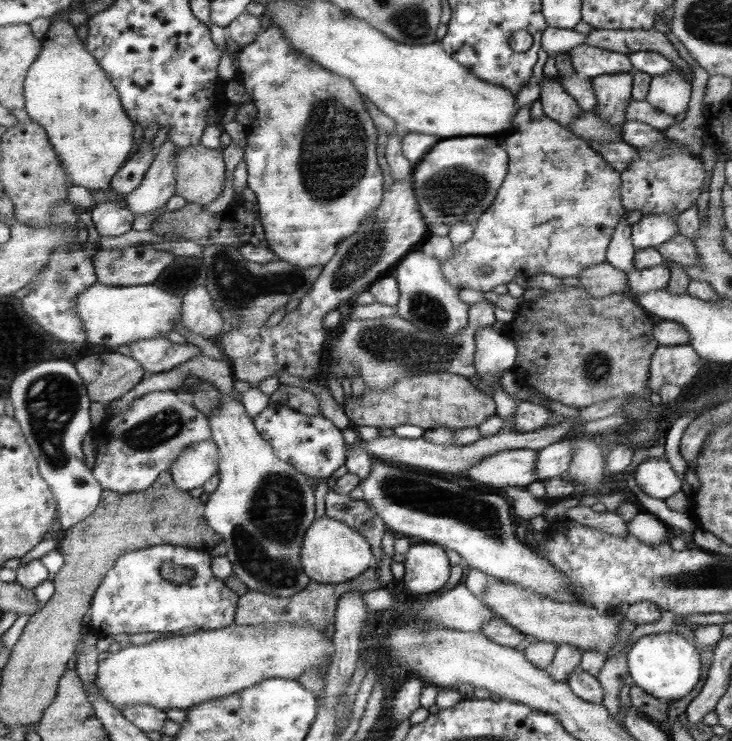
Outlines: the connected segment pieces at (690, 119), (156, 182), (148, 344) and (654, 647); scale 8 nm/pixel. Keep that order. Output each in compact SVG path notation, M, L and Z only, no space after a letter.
M668 31L665 37L671 42L671 45L677 51L677 55L691 68L692 78L689 81L691 93L688 108L685 111L685 118L680 122L672 124L672 126L662 131L661 134L672 141L688 146L694 156L702 159L701 150L704 146L700 144L702 142L702 129L705 125L702 111L705 87L709 75L695 64L695 60L689 56L687 49L671 34L671 31Z
M166 138L141 182L124 196L125 208L133 217L153 213L155 209L164 207L165 202L174 195L174 154L177 151L177 147Z
M151 337L125 343L115 348L115 352L138 361L149 374L171 370L177 364L201 355L201 350L195 345L172 343L165 337Z
M679 634L643 635L626 650L625 662L628 675L645 694L659 700L676 701L685 697L685 694L699 682L699 656L695 647L685 642Z

